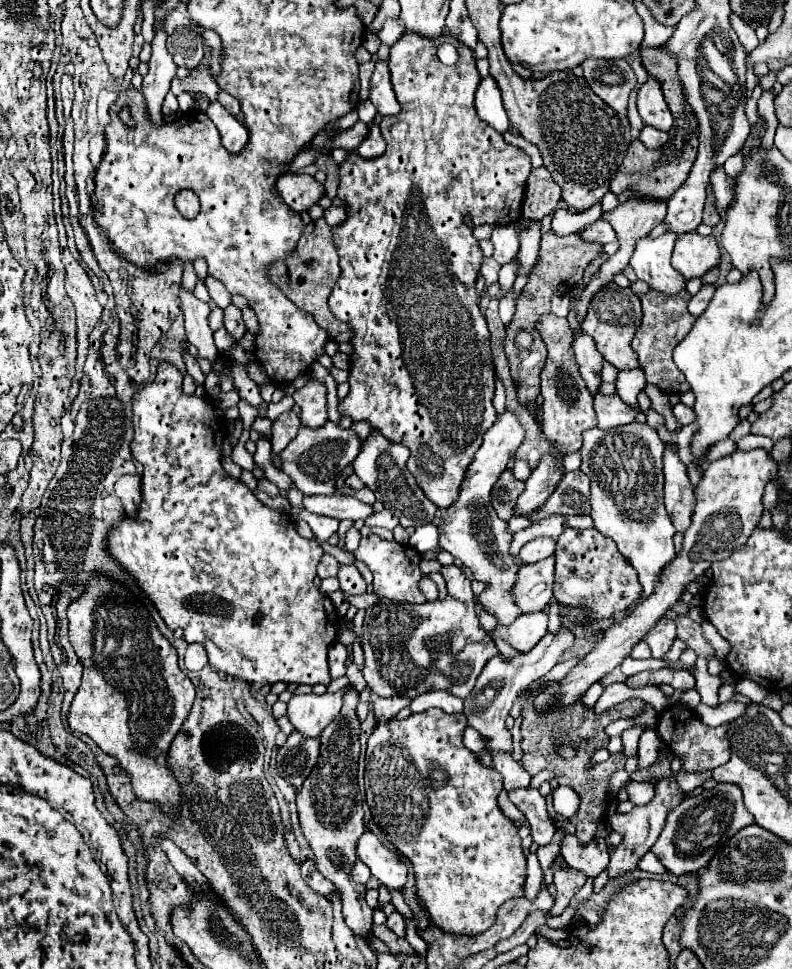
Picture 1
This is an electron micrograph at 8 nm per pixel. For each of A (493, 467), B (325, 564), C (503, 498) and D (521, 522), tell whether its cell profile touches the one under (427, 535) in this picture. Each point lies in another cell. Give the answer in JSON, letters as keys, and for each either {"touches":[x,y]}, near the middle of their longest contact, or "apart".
{"A":{"touches":[437,535]},"B":"apart","C":"apart","D":"apart"}

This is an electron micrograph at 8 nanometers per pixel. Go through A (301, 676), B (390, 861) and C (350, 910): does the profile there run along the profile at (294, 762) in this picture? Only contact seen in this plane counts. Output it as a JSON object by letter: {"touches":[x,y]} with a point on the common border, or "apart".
{"A":"apart","B":"apart","C":{"touches":[312,767]}}

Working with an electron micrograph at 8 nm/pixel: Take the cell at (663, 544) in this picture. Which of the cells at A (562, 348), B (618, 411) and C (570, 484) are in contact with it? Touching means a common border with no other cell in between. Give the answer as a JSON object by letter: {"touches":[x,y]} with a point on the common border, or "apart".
{"A":{"touches":[582,435]},"B":{"touches":[614,427]},"C":{"touches":[589,488]}}

